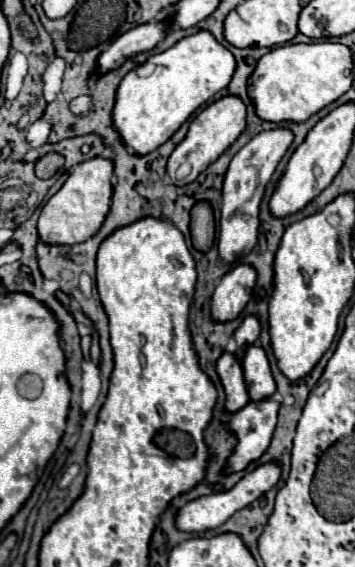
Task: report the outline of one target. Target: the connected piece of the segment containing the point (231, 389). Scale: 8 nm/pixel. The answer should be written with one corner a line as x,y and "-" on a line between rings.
223,353
221,359
217,361
217,373
227,393
227,403
225,403
227,411
235,413
243,409
249,403
249,391
243,377
241,361
233,353

